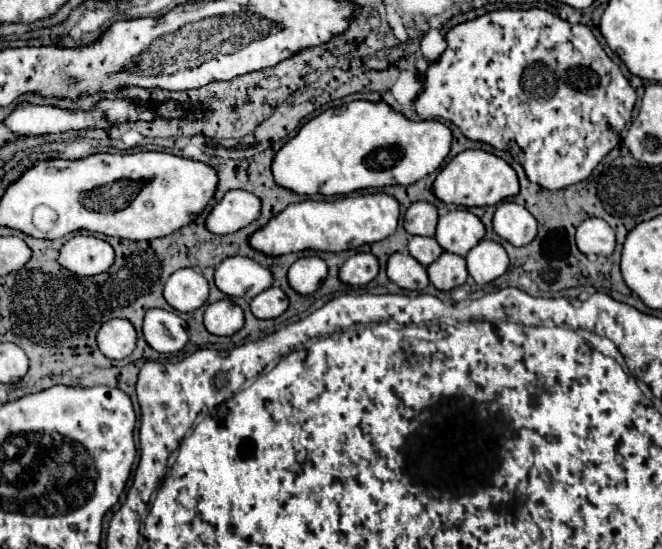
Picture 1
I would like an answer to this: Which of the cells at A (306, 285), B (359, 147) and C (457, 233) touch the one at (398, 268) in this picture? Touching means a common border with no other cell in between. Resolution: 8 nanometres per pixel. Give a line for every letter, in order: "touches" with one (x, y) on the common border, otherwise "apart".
A: apart
B: apart
C: apart

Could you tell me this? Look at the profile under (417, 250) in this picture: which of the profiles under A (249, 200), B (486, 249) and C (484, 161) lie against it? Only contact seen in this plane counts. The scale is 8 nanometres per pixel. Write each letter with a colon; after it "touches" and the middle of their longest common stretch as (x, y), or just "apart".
A: apart
B: apart
C: apart

